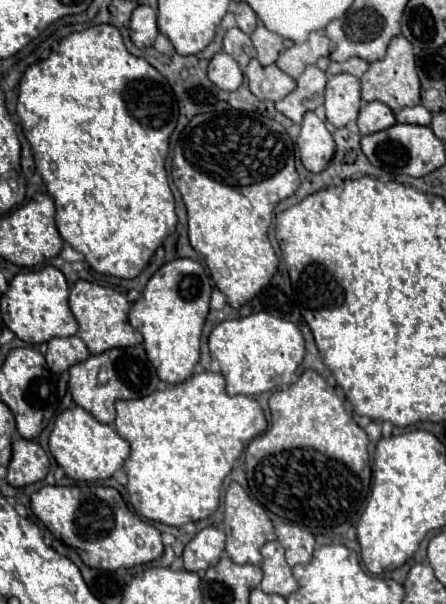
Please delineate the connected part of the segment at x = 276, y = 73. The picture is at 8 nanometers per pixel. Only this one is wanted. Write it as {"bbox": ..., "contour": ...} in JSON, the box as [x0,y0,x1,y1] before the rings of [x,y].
{"bbox":[246,58,296,100],"contour":[[[254,58],[246,68],[246,78],[250,82],[250,92],[262,100],[280,100],[296,88],[296,80],[284,74],[276,64],[260,66]]]}

